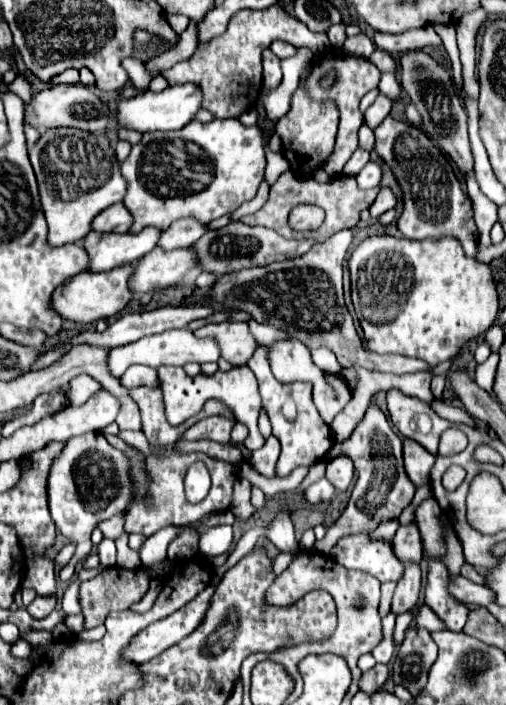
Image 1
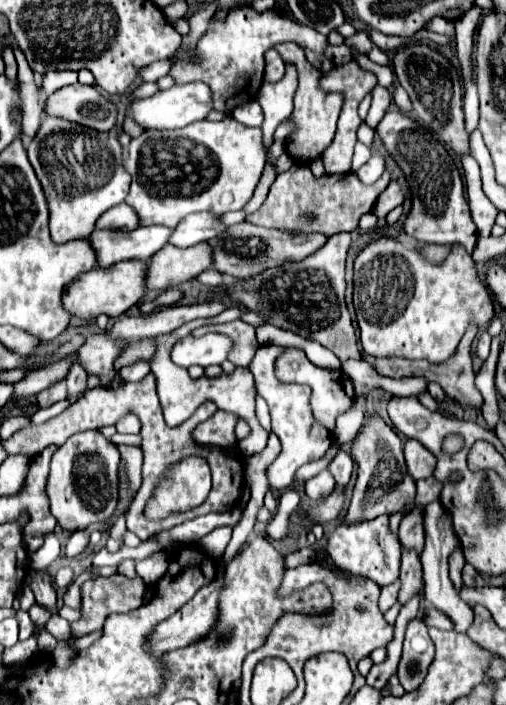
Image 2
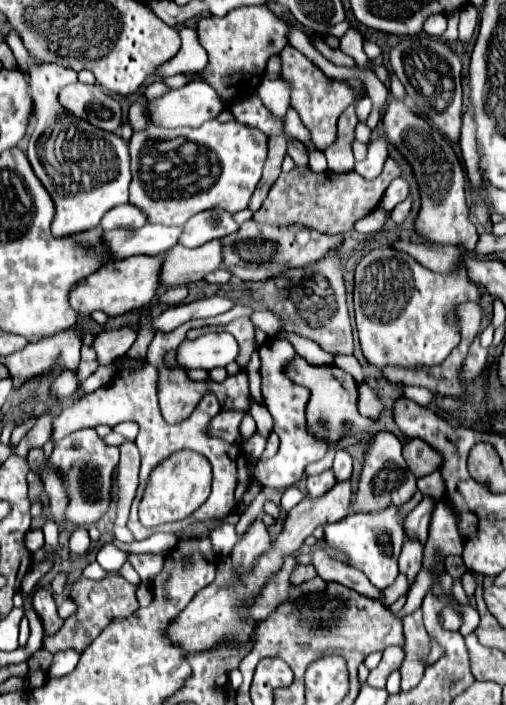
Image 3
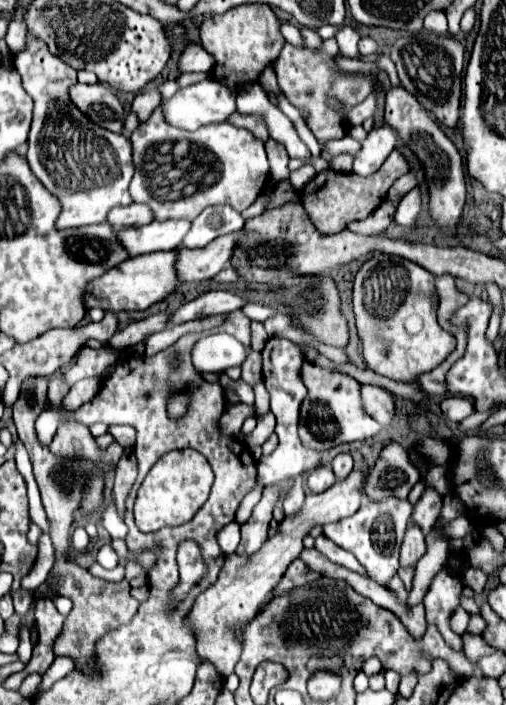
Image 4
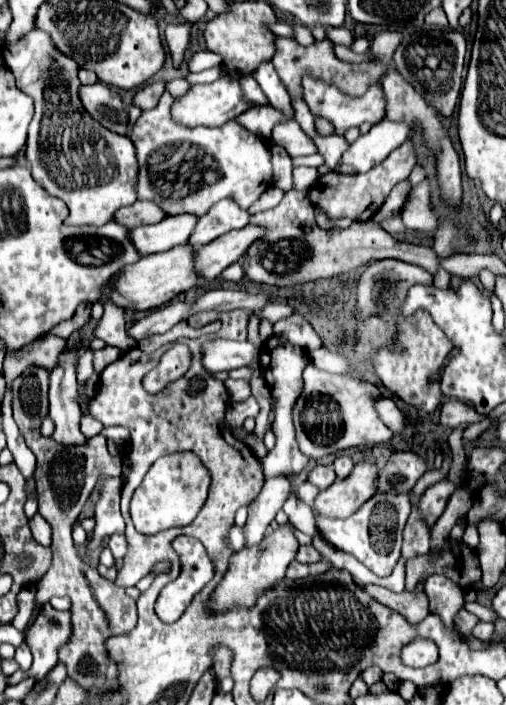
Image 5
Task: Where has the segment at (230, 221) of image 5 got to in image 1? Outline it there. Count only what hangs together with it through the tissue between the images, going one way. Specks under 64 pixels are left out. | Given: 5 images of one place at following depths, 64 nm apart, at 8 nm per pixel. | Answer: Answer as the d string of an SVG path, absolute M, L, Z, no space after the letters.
M184 218L172 222L166 230L160 234L160 248L164 250L176 250L176 248L188 248L192 246L202 234L206 232L204 224L194 218Z

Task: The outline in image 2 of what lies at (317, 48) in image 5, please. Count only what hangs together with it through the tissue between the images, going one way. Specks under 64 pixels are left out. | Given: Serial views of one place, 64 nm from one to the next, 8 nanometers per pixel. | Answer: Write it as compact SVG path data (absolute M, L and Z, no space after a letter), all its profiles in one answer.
M292 42L278 44L276 52L282 56L284 62L296 64L298 82L300 82L298 90L294 94L294 112L288 118L288 120L292 120L292 124L296 124L296 132L292 132L290 144L286 142L286 152L294 158L296 164L308 166L312 160L318 160L322 156L322 152L332 144L340 115L340 106L342 106L342 96L340 94L326 94L320 90L320 86L318 86L320 72L306 60L304 50L298 44L292 44Z

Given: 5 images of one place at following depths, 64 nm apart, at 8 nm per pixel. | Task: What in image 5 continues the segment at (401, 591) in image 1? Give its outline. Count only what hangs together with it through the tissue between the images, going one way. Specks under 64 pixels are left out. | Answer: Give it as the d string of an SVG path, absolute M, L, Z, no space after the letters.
M412 506L412 514L404 528L404 544L402 544L402 558L410 560L416 556L424 556L430 552L430 528L424 524L424 518L418 506Z

